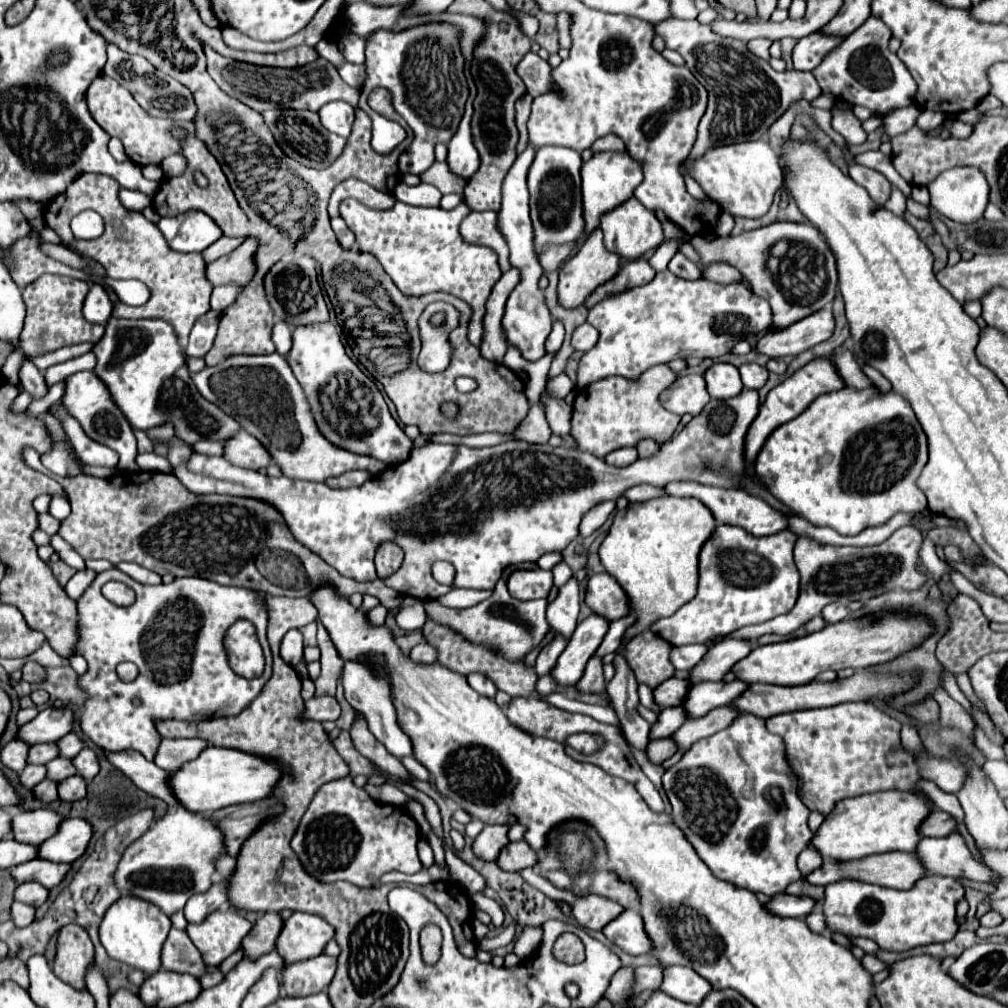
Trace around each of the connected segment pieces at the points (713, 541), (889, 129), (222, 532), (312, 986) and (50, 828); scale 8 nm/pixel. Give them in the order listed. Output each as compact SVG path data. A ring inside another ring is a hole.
M717 524L699 552L699 586L695 598L683 604L673 616L655 622L651 630L673 646L689 642L707 644L719 634L787 614L799 598L799 570L793 562L795 542L797 536L791 530L755 538L739 526Z
M911 104L909 108L899 108L899 110L883 116L883 124L881 126L883 126L883 130L885 130L885 134L889 138L895 138L895 136L911 130L915 126L915 120L917 120L919 114L921 114L921 108Z
M33 448L25 450L25 462L57 480L69 496L71 514L61 522L57 534L71 544L83 560L105 558L113 564L135 562L161 576L199 576L225 586L245 586L269 596L309 598L321 586L331 586L341 598L361 592L377 596L385 608L397 608L401 604L403 596L387 588L383 580L361 584L341 576L319 554L293 538L283 514L269 502L225 494L193 494L173 474L161 472L117 472L111 478L59 478L41 464L39 452ZM263 548L289 550L299 556L307 572L307 590L291 590L265 580L255 564L255 554Z
M325 954L285 966L279 974L285 996L309 996L325 990L335 976L335 966L337 958Z
M41 808L35 812L19 812L13 816L11 822L11 836L17 842L27 842L27 844L39 844L49 838L49 834L55 834L55 826L59 826L63 818L55 814L53 810Z

